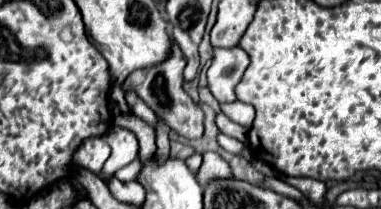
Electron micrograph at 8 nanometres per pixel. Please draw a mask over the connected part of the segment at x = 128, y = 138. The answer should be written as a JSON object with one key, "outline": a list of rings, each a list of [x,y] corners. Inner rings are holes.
{"outline":[[[114,126],[104,134],[104,140],[112,148],[112,154],[102,168],[102,176],[112,178],[116,170],[128,166],[136,158],[136,136],[126,128]]]}

